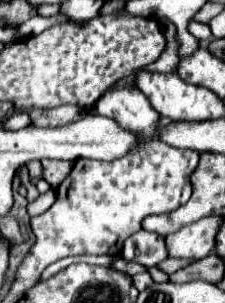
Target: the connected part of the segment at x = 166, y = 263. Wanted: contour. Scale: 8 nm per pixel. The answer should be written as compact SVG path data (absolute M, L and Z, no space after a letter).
M167 258L167 260L163 260L161 264L157 264L157 268L163 270L165 274L173 274L173 272L177 272L179 268L183 268L183 266L191 264L191 262L193 262L193 260L175 260L175 258Z

